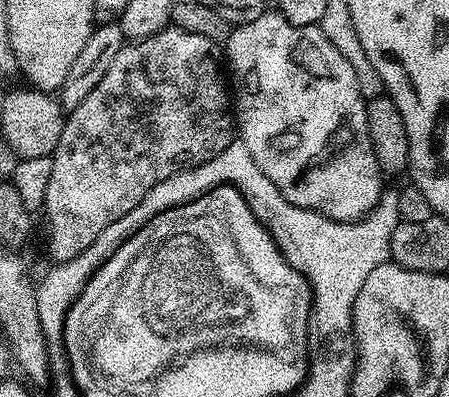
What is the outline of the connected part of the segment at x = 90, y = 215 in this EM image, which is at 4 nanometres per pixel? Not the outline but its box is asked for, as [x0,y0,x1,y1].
[41,25,237,263]

